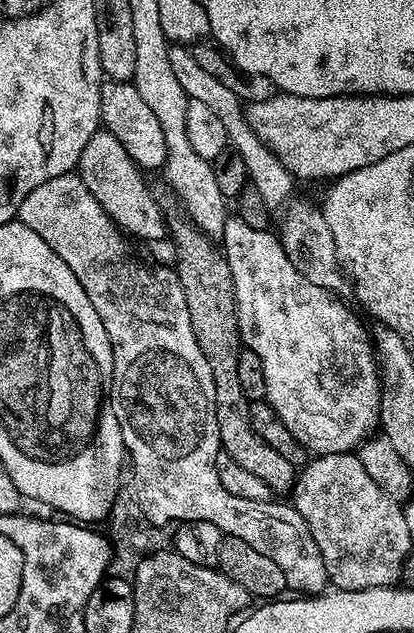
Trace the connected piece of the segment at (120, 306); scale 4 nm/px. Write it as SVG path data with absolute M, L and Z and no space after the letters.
M69 173L62 177L50 177L50 181L38 185L38 189L34 189L34 193L26 193L26 201L22 201L18 219L30 229L34 229L36 236L42 241L46 241L48 247L54 249L54 253L58 253L58 257L62 257L62 261L66 261L66 265L70 265L70 273L74 273L74 277L78 277L82 289L86 289L86 297L89 298L90 305L94 305L94 313L98 313L98 317L102 317L102 329L106 329L106 337L110 341L110 349L112 350L112 408L114 409L114 417L118 417L118 425L122 429L122 441L127 458L130 460L130 467L132 463L132 483L136 486L136 503L140 506L141 513L156 527L166 526L171 519L176 519L175 521L180 523L210 521L210 525L218 525L218 529L224 536L238 537L242 541L246 541L246 545L254 545L254 549L258 549L258 553L266 553L266 557L270 557L270 561L274 561L274 565L278 565L278 569L282 569L282 577L286 577L289 588L293 592L304 597L321 594L329 586L326 565L322 561L322 553L318 553L318 545L314 545L314 537L310 533L306 521L302 521L302 517L296 512L295 506L288 504L287 507L284 503L276 503L277 501L246 501L246 497L234 497L234 493L228 492L222 485L222 481L218 481L216 458L222 454L222 448L218 433L216 402L214 401L214 377L210 373L210 365L198 345L198 337L194 337L194 325L190 325L190 309L186 309L186 293L182 293L182 285L175 270L171 266L151 267L150 264L143 263L128 248L129 240L125 238L120 228L112 222L112 218L104 212L102 205L98 205L98 201L94 201L90 189L86 189L86 185L76 173Z

